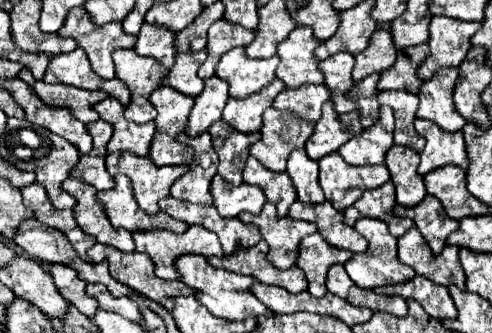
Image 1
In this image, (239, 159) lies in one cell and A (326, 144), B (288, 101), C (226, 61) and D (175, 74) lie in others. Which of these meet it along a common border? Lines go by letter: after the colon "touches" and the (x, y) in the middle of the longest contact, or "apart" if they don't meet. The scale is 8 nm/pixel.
A: apart
B: apart
C: apart
D: apart

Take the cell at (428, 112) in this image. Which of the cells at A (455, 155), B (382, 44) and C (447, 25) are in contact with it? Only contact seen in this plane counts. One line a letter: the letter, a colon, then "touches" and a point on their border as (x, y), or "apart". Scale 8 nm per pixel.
A: touches (438, 125)
B: apart
C: touches (439, 70)

